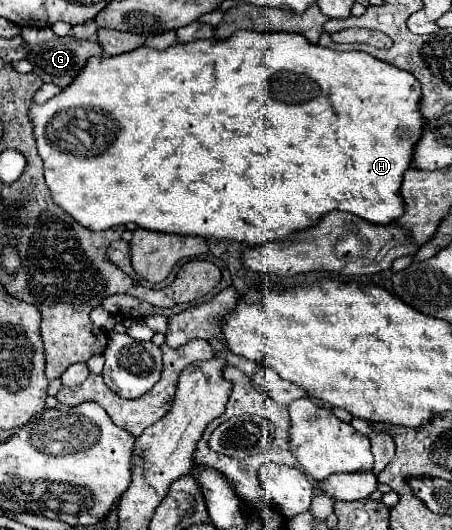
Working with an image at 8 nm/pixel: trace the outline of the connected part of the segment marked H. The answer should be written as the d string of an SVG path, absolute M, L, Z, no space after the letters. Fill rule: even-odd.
M249 30L233 32L227 40L197 40L191 44L175 44L163 52L141 46L129 54L91 58L81 74L61 94L37 106L31 104L29 116L35 126L37 150L43 158L43 172L53 200L67 210L81 226L89 230L107 230L119 224L137 224L139 228L245 242L251 246L265 242L279 242L289 234L315 226L325 214L333 210L355 214L371 224L393 224L403 214L401 182L403 174L413 164L413 146L423 134L425 118L419 112L421 84L413 74L397 70L365 52L335 52L331 48L309 44L301 34L275 32L259 34Z

